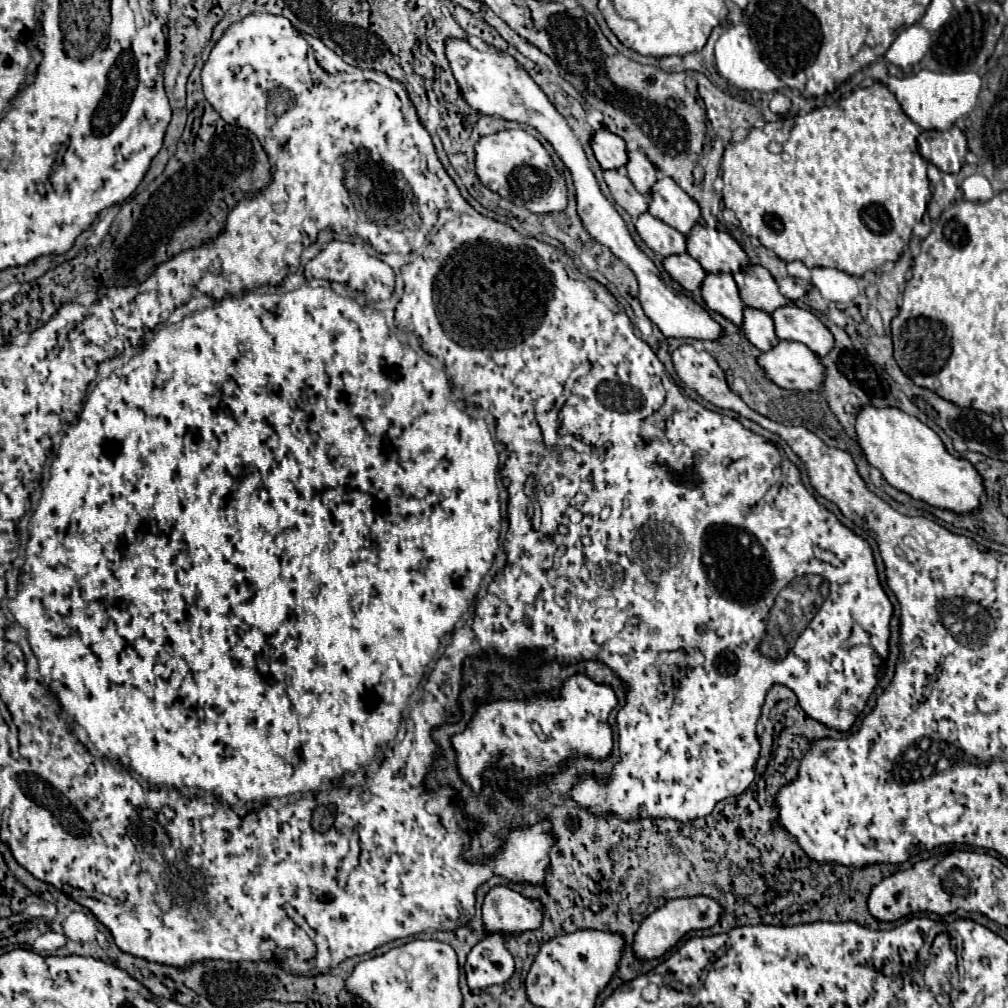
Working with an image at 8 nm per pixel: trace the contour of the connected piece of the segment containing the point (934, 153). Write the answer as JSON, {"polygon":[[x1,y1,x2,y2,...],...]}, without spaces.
{"polygon":[[956,126,944,132,926,130,918,136,918,152,928,162,938,166,938,170,956,174,966,162,968,144,966,144,966,136]]}

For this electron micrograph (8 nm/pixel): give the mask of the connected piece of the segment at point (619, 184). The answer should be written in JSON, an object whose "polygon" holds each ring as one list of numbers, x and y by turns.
{"polygon":[[606,170,604,180,606,180,616,204,620,204,632,216,632,220,636,220,638,216,648,212,648,198,642,196,634,188,634,184,630,182,630,178,626,176,624,170]]}

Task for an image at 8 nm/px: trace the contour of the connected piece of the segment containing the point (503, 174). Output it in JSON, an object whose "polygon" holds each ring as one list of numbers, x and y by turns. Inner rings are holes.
{"polygon":[[504,130,484,136,476,144,476,174,490,190,534,214,562,212,568,208,564,172,556,168,548,150,526,130]]}

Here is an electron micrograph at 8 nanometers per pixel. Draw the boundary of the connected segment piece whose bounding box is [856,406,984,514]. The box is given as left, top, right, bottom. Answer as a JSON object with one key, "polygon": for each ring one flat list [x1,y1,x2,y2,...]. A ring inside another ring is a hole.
{"polygon":[[868,406,864,410,860,410,860,414,856,416,856,434,858,434,858,442,866,454,866,460,878,468,884,476,884,480,894,486,900,492,910,494,916,500,922,500,934,508,942,508,942,510,950,510,954,514,972,514,982,506,982,496,984,496,984,480,980,476,980,472,964,458,956,458,952,456,944,442,940,440,940,436,928,428,926,424,922,424,916,416,908,416,898,408,874,408]]}

